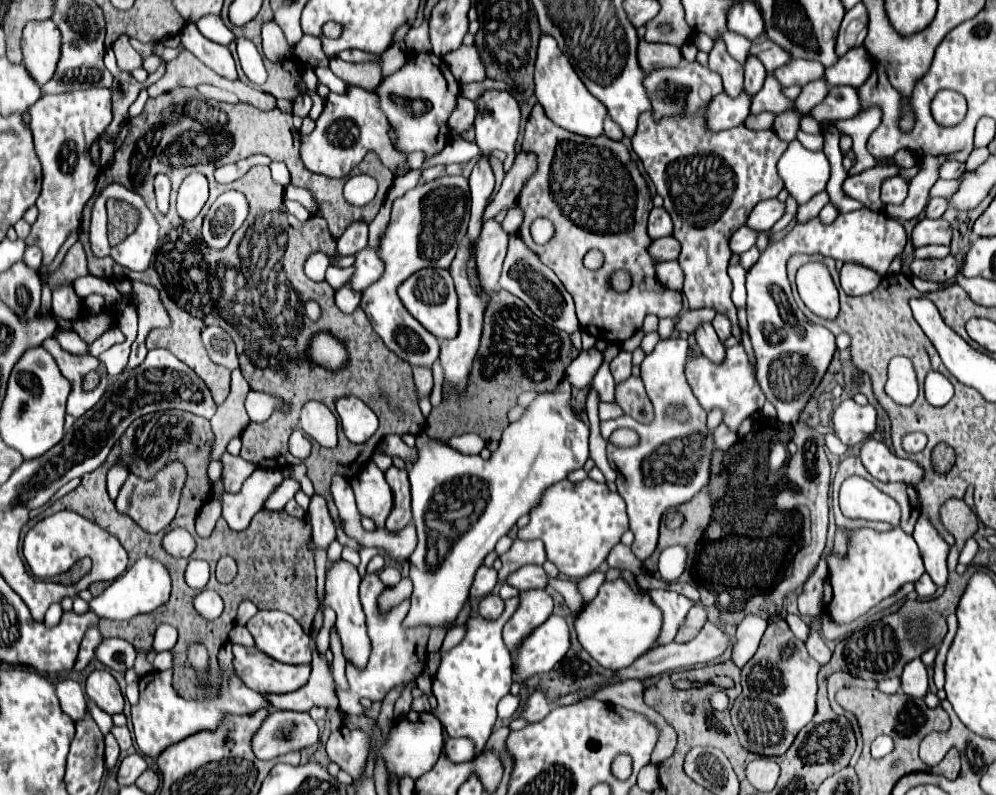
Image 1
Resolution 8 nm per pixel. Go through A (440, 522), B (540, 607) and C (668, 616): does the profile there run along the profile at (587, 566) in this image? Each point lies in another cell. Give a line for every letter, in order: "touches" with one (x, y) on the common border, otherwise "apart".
A: touches (544, 492)
B: apart
C: apart

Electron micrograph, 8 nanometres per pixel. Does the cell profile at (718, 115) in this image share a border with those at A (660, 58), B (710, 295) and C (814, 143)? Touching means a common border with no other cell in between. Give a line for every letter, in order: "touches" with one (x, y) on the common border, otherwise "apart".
A: apart
B: touches (718, 130)
C: apart

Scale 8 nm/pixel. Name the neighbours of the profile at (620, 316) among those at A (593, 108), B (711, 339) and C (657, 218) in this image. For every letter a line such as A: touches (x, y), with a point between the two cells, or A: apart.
A: touches (565, 128)
B: apart
C: touches (647, 223)

